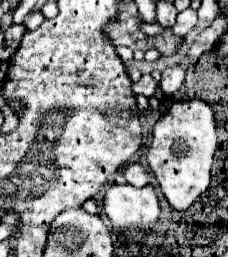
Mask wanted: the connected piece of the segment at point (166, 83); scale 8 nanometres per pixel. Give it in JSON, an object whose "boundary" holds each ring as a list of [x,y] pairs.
{"boundary":[[[175,65],[175,67],[169,67],[161,73],[159,87],[165,95],[171,95],[171,93],[179,91],[179,87],[183,85],[183,79],[185,79],[185,71],[179,65]]]}

